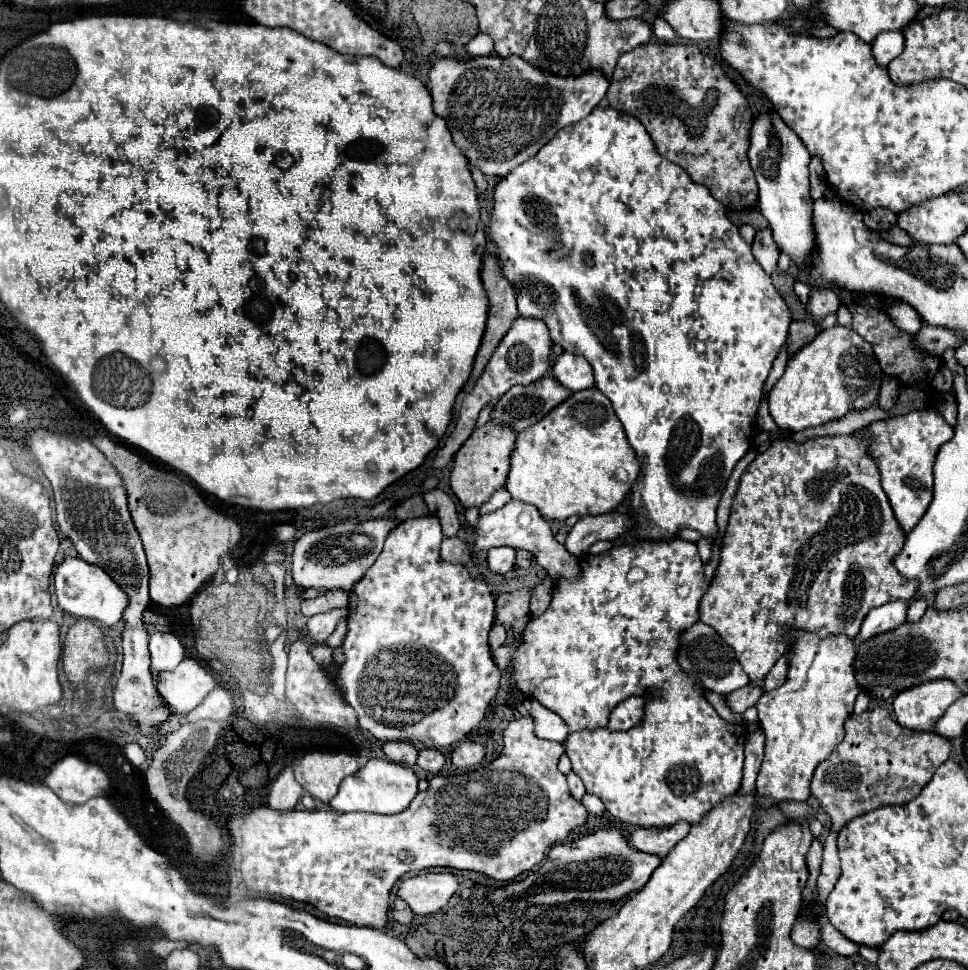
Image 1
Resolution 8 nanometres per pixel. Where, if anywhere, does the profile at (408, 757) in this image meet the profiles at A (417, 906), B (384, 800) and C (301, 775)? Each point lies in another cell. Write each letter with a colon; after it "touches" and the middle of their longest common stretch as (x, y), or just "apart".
A: apart
B: touches (399, 763)
C: apart

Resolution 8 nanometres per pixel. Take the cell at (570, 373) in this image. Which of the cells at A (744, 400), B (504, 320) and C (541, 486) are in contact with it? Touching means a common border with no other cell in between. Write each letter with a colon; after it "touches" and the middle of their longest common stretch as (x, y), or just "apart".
A: touches (586, 361)
B: apart
C: touches (583, 389)

